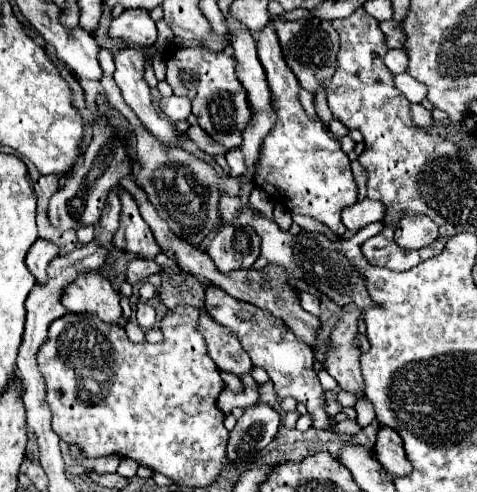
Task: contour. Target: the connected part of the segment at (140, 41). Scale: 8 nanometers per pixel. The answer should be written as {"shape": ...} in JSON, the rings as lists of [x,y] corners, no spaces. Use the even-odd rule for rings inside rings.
{"shape":[[[125,10],[119,18],[115,18],[109,26],[109,36],[115,46],[131,46],[143,48],[151,46],[157,40],[157,28],[149,10]]]}

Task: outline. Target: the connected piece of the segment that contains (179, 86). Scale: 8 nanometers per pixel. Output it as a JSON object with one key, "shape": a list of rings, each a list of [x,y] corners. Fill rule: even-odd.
{"shape":[[[169,46],[165,50],[167,82],[175,96],[187,96],[193,104],[193,114],[199,126],[227,148],[239,148],[243,142],[243,128],[251,118],[245,90],[235,76],[235,60],[227,54],[213,54],[205,48],[177,48]]]}

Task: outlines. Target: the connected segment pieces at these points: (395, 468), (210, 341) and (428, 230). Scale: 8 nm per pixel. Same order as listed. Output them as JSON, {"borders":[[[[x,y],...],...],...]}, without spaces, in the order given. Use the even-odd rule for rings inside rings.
{"borders":[[[[383,426],[377,434],[377,444],[375,444],[375,456],[379,458],[379,462],[383,464],[383,468],[391,474],[391,476],[405,476],[407,472],[411,472],[411,462],[405,456],[405,448],[403,448],[403,440],[401,436]]],[[[205,308],[199,310],[199,320],[197,320],[197,330],[205,338],[209,356],[217,364],[217,368],[233,372],[237,376],[249,374],[253,364],[249,354],[243,350],[239,338],[225,326],[217,324]]],[[[407,214],[401,218],[397,230],[395,230],[395,242],[405,248],[421,248],[429,246],[437,236],[437,228],[427,216],[415,216]]]]}

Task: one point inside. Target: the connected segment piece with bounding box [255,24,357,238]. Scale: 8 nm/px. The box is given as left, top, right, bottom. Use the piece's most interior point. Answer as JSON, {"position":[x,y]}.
{"position":[307,170]}

